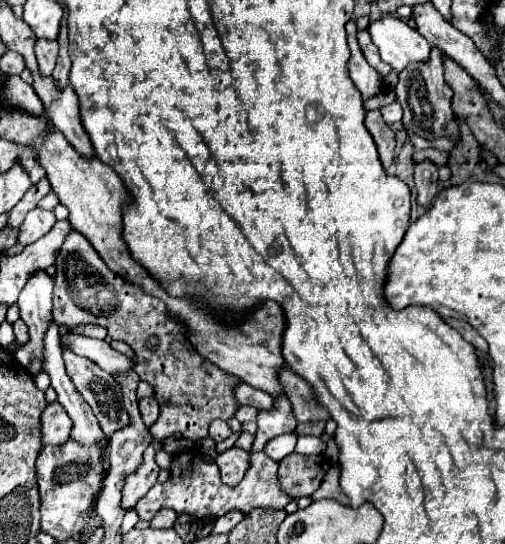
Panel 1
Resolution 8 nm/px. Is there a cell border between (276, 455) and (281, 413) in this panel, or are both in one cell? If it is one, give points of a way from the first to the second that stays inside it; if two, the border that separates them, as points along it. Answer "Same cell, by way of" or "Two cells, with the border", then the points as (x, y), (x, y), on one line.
Two cells, with the border (263, 450), (265, 448), (265, 445), (270, 440), (273, 440), (275, 437), (294, 432)

